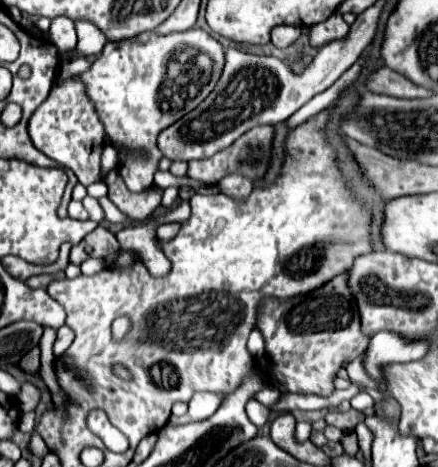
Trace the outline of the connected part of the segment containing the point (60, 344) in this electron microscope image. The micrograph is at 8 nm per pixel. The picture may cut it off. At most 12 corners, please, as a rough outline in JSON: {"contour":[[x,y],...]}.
{"contour":[[69,326],[57,330],[53,354],[61,356],[73,342],[73,330]]}

